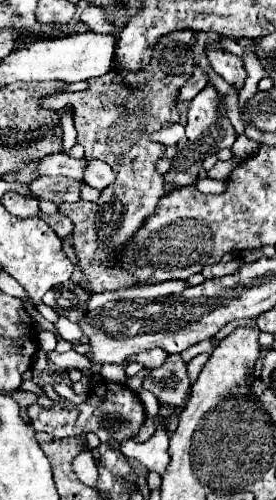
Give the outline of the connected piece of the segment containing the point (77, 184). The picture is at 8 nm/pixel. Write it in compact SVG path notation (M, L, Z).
M39 177L29 183L29 189L35 199L49 199L57 205L81 199L81 181L69 177Z

